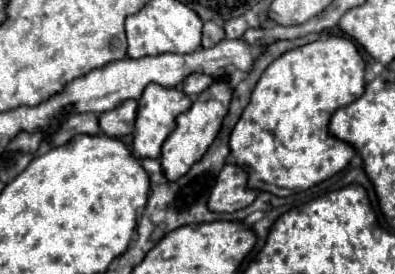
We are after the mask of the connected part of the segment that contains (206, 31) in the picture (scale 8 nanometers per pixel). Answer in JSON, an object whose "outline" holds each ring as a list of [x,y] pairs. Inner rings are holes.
{"outline":[[[215,22],[203,24],[203,46],[215,46],[219,40],[223,40],[223,36],[225,36],[225,30]]]}

